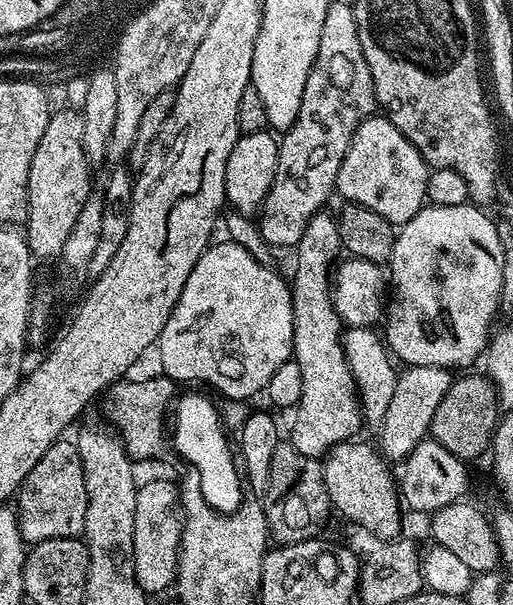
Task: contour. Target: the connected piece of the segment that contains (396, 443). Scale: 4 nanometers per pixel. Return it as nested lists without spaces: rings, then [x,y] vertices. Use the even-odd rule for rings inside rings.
[[[424,365],[423,367],[407,366],[399,374],[396,390],[392,392],[392,401],[388,404],[388,413],[384,413],[384,421],[377,432],[377,446],[380,454],[387,461],[405,461],[416,449],[416,445],[430,434],[432,417],[444,401],[444,393],[448,393],[452,382],[452,375],[447,368]]]

